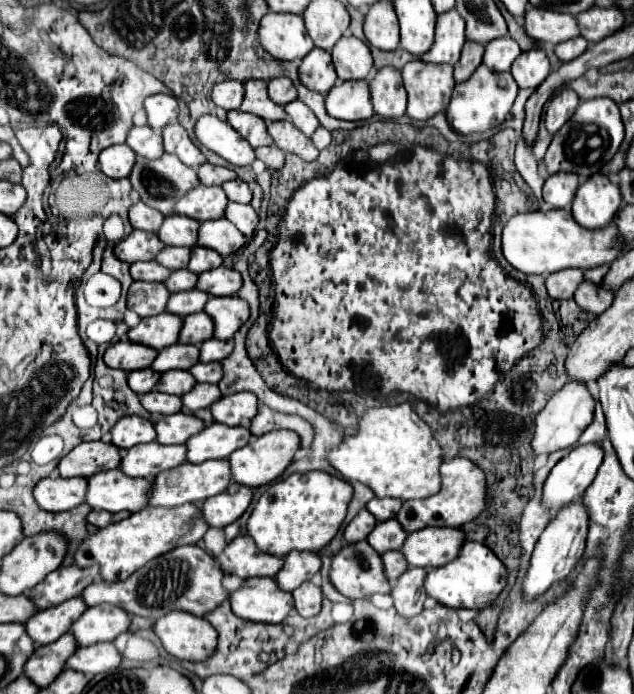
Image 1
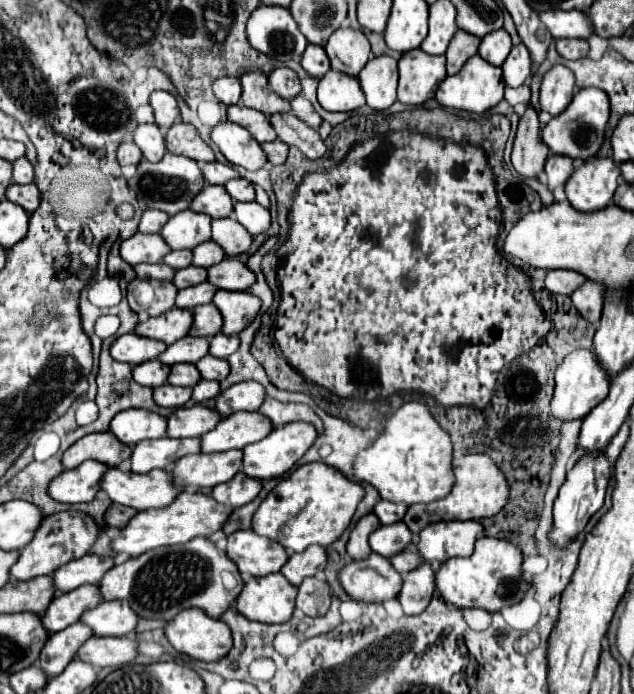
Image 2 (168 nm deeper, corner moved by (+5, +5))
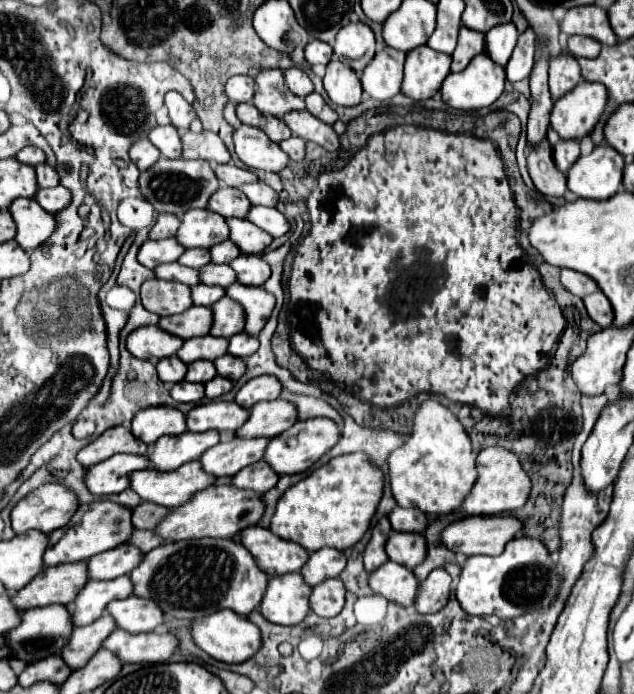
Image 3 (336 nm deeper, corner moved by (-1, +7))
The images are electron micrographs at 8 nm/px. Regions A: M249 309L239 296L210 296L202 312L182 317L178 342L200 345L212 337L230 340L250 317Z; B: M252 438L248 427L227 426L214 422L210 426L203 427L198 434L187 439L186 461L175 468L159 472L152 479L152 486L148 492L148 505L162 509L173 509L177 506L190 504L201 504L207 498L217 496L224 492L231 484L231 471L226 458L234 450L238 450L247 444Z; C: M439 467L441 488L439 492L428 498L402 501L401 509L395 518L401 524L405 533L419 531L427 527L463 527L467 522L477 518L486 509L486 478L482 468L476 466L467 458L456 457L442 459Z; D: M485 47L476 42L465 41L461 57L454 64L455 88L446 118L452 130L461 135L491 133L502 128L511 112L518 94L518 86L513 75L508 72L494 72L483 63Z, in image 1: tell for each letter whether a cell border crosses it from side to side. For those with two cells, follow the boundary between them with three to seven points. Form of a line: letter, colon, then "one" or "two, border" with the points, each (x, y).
A: two, border (203, 310), (213, 323), (213, 336)
B: two, border (225, 459), (210, 459), (200, 463), (186, 461)
C: one
D: two, border (481, 62), (465, 81), (456, 84)

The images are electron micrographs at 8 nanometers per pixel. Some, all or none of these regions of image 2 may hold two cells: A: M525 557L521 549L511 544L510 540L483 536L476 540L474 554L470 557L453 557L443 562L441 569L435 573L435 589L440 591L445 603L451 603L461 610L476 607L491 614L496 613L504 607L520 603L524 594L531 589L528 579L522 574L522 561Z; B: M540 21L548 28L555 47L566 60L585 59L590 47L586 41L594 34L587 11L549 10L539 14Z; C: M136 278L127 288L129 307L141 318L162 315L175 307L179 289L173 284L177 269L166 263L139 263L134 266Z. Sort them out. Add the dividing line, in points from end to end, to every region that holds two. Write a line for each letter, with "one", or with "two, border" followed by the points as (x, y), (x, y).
A: one
B: two, border (586, 39), (565, 37), (555, 40)
C: two, border (136, 278), (154, 278), (170, 280), (172, 282)

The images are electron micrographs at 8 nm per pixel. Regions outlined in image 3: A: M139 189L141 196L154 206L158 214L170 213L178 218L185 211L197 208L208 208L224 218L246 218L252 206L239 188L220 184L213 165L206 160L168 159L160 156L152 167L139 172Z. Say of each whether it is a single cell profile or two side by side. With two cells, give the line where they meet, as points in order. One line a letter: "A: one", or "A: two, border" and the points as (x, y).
A: two, border (221, 184), (207, 200), (207, 207)

